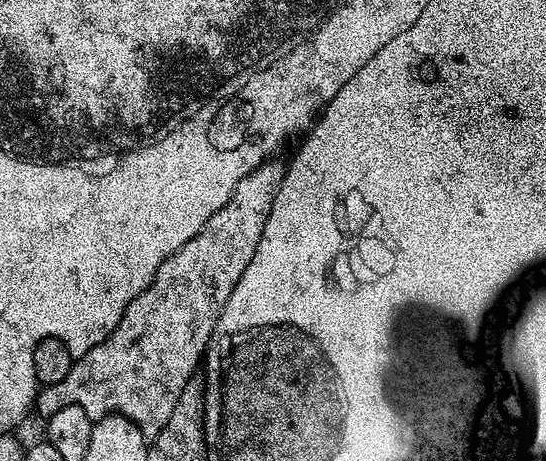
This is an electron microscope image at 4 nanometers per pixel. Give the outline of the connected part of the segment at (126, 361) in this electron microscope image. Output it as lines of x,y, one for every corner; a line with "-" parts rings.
280,159
263,161
246,175
246,179
242,179
242,183
238,183
238,187
234,187
234,195
230,195
226,207
210,215
210,223
158,267
158,275
154,275
150,287
126,307
118,327
114,327
112,334
98,343
98,347
75,358
70,375
66,375
62,383
46,385
39,390
34,409
37,414
41,413
41,418
50,418
67,405
77,405
86,411
93,423
120,414
135,423
145,437
155,439
159,435
170,415
174,415
174,407
178,407
186,383
197,376
208,351
208,340
215,333
222,315
222,307
226,307
234,287
238,287
238,279
242,279
242,271
250,267
250,259
254,259
254,251
258,251
258,239
262,239
266,219
270,219
270,207
274,207
274,195
278,195
278,187
282,187
286,172
285,162
276,160

